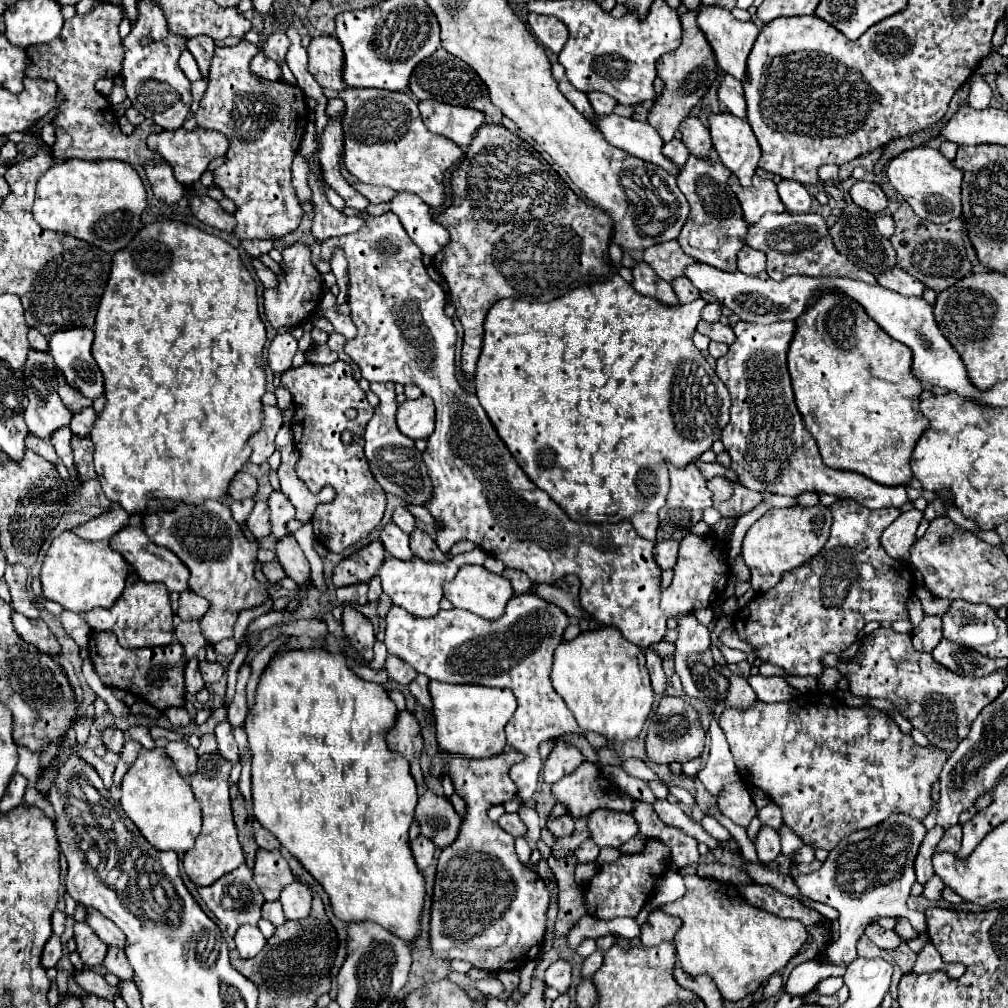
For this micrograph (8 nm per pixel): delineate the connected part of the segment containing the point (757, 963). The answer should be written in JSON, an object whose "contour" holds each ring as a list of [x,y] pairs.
{"contour":[[[695,874],[685,876],[685,886],[685,896],[665,904],[661,910],[683,920],[681,930],[675,934],[681,968],[689,976],[709,974],[723,1000],[737,1002],[753,994],[763,980],[787,966],[807,940],[807,928],[799,920],[783,920],[751,906],[733,884]]]}

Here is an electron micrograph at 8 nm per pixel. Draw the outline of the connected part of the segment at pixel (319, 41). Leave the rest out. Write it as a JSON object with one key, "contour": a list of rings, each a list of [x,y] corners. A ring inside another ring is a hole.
{"contour":[[[333,36],[313,38],[309,48],[309,72],[323,86],[331,90],[345,90],[343,84],[343,50]]]}

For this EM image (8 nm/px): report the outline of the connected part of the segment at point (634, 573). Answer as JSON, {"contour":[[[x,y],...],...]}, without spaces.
{"contour":[[[367,212],[363,214],[365,218],[365,226],[361,230],[357,230],[355,234],[347,234],[347,236],[339,236],[335,240],[325,240],[325,244],[321,244],[321,252],[323,252],[323,258],[327,260],[329,254],[333,252],[335,246],[341,246],[345,250],[345,256],[347,256],[347,262],[349,262],[349,296],[347,296],[347,304],[351,308],[351,320],[353,324],[357,326],[357,336],[355,340],[347,342],[345,344],[345,354],[349,354],[353,358],[353,362],[359,364],[361,368],[361,374],[365,380],[369,382],[399,382],[399,384],[415,384],[423,390],[425,396],[429,396],[433,402],[435,402],[435,410],[437,410],[437,416],[435,416],[435,432],[429,436],[427,440],[427,448],[423,452],[423,462],[427,464],[427,472],[429,472],[429,478],[431,478],[431,484],[433,484],[433,496],[431,500],[427,502],[427,510],[431,512],[431,516],[435,518],[435,542],[439,546],[439,550],[443,554],[449,554],[451,546],[457,544],[459,540],[471,540],[475,542],[477,546],[481,546],[487,554],[499,558],[507,568],[519,568],[523,572],[527,572],[527,576],[535,582],[535,584],[541,584],[541,582],[555,582],[567,574],[575,574],[579,576],[581,580],[581,592],[579,592],[579,600],[581,600],[581,606],[593,616],[597,618],[601,624],[605,626],[615,626],[621,630],[623,638],[627,638],[629,642],[633,642],[635,646],[639,646],[641,650],[645,650],[647,646],[651,644],[657,644],[661,642],[665,630],[667,630],[667,616],[661,608],[661,592],[663,592],[663,586],[661,586],[661,568],[657,566],[657,562],[653,560],[653,544],[649,546],[649,542],[645,542],[643,538],[639,538],[639,534],[635,532],[631,520],[621,520],[621,522],[603,522],[603,524],[583,524],[583,522],[575,522],[571,518],[567,518],[567,514],[559,508],[559,504],[555,504],[547,492],[539,490],[527,476],[525,472],[519,468],[519,464],[515,462],[513,454],[509,452],[509,448],[505,446],[505,442],[499,438],[499,434],[495,432],[487,412],[483,410],[483,406],[479,404],[479,398],[467,390],[461,388],[457,376],[455,376],[455,326],[453,326],[453,320],[449,316],[445,316],[443,312],[443,306],[445,306],[445,290],[429,278],[421,258],[423,254],[419,252],[419,246],[407,236],[407,232],[403,232],[403,226],[399,222],[399,218],[393,214],[393,212],[387,212],[385,216],[369,216]]]}

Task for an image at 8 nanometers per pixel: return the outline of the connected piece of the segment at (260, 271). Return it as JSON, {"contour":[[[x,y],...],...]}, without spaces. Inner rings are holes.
{"contour":[[[253,260],[253,268],[255,268],[255,272],[257,272],[257,276],[259,276],[259,280],[261,280],[261,284],[267,288],[267,290],[271,290],[271,288],[277,288],[277,284],[279,284],[279,280],[277,280],[277,274],[275,272],[271,272],[261,260]]]}

